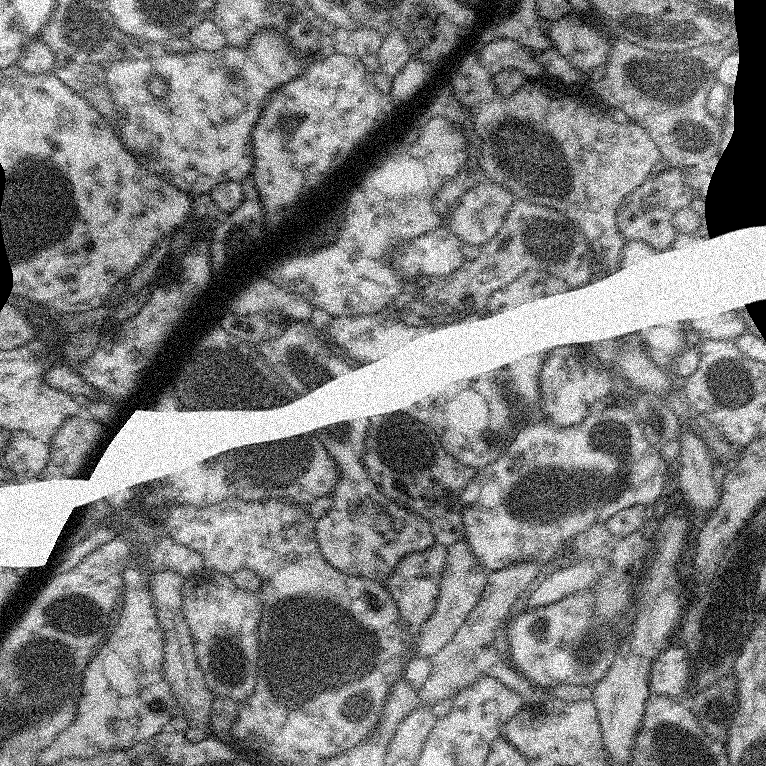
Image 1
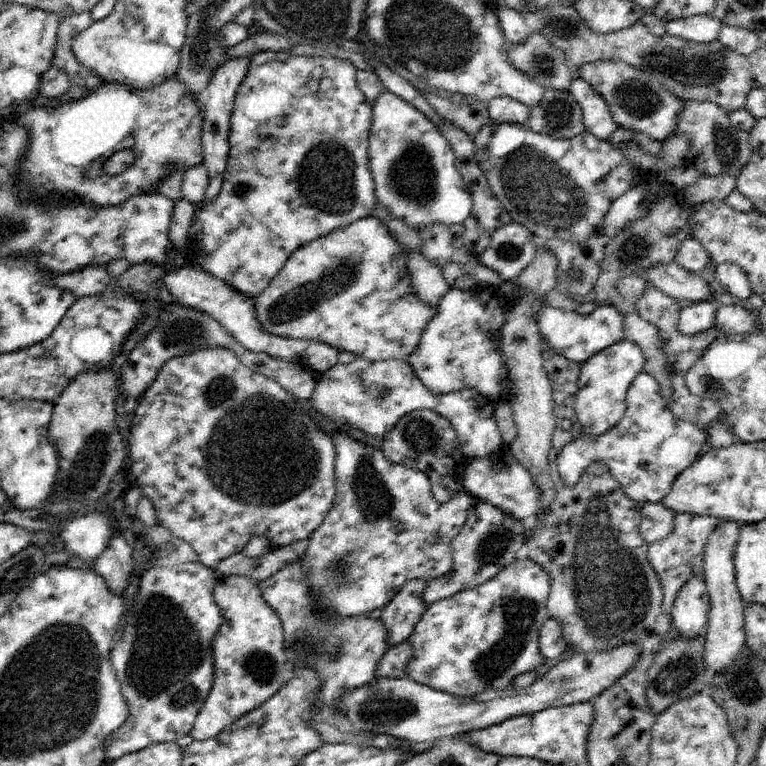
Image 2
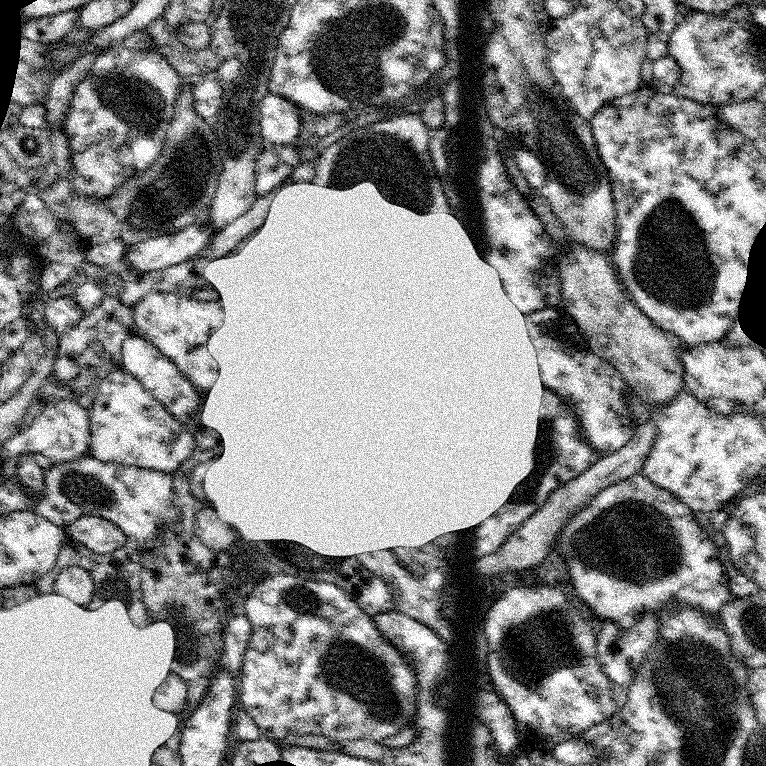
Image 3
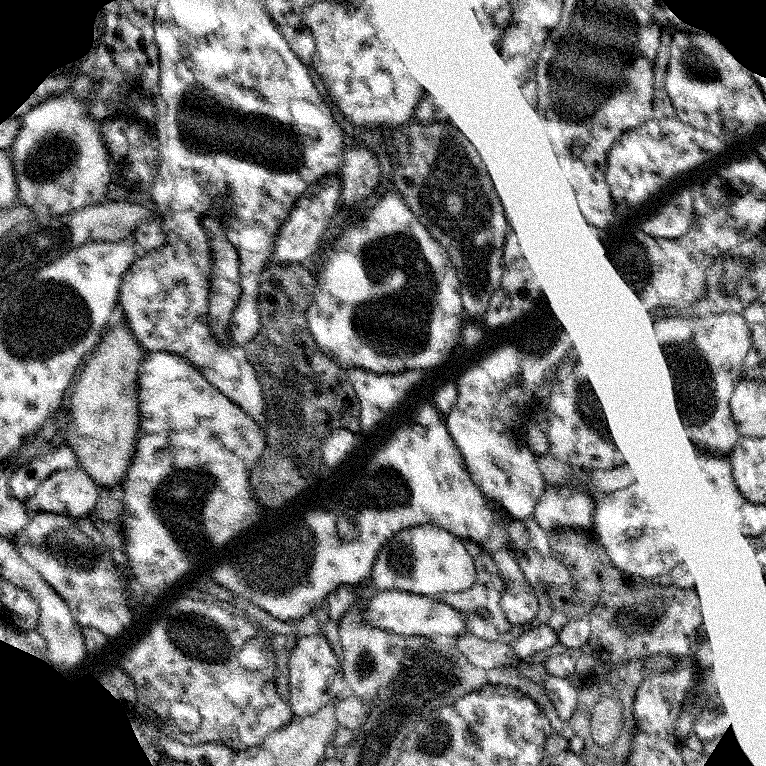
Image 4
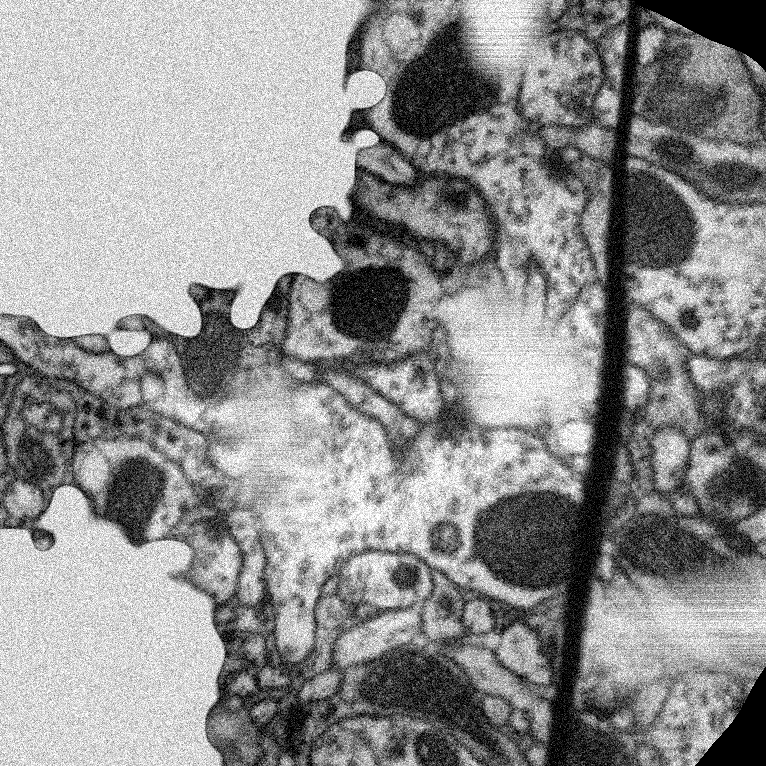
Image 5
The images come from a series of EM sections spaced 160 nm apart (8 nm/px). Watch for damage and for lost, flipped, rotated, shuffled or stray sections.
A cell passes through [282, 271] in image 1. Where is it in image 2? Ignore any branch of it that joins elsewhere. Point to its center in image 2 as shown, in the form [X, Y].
[351, 290]

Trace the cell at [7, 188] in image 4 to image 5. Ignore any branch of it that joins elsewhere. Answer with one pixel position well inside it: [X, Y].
[648, 41]

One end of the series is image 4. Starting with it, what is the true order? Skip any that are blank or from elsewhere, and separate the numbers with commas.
4, 5, 3, 2, 1

